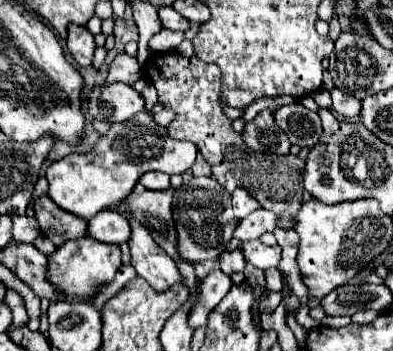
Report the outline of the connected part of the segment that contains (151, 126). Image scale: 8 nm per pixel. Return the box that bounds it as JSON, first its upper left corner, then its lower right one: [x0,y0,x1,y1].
[46,108,196,220]

